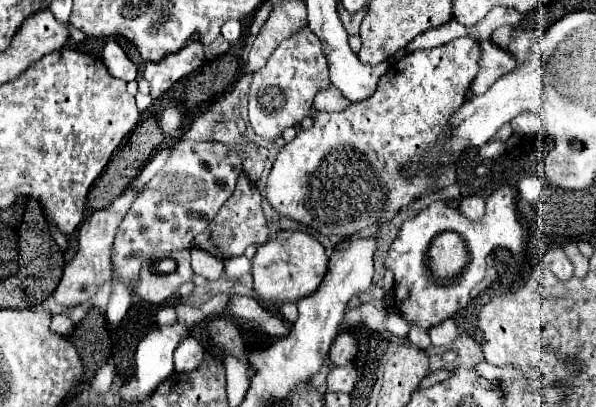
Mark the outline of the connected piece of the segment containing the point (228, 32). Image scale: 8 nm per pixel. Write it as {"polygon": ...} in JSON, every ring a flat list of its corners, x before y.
{"polygon":[[228,21,228,23,224,23,224,27,222,27,222,37,226,39,226,41,236,41,238,37,240,37,240,33,242,33,242,27,240,27,240,21]]}

